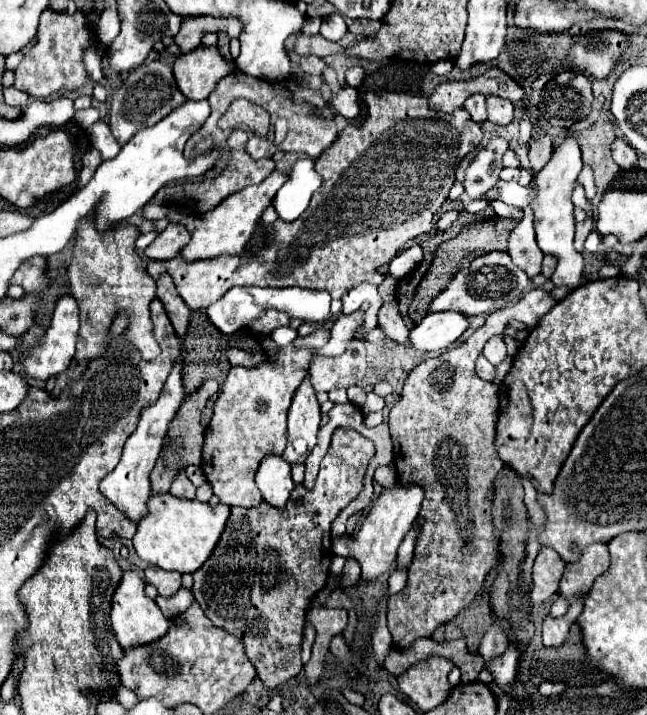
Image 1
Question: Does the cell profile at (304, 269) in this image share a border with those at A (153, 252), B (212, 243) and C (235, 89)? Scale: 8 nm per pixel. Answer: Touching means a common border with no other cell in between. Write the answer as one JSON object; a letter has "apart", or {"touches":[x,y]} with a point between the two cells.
{"A":{"touches":[163,259]},"B":{"touches":[211,257]},"C":{"touches":[328,146]}}

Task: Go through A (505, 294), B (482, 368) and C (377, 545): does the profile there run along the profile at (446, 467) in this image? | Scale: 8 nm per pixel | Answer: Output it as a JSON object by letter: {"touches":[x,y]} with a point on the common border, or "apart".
{"A":{"touches":[512,304]},"B":{"touches":[476,373]},"C":{"touches":[419,486]}}

